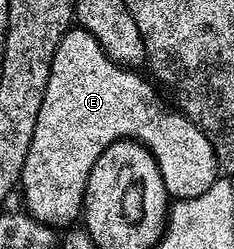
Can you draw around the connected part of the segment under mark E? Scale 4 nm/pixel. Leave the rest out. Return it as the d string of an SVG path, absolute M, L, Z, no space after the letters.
M73 26L69 28L68 31L65 32L61 40L58 42L58 50L54 54L54 58L52 59L52 65L50 66L50 78L46 82L46 94L42 98L42 110L38 110L38 118L34 122L34 134L32 135L32 141L30 142L30 150L26 150L26 162L22 166L22 174L20 175L20 183L18 185L19 191L21 193L24 191L25 206L23 205L23 207L26 209L27 215L31 216L32 219L36 221L36 223L47 224L48 227L53 230L61 230L60 228L64 227L65 227L64 229L67 229L69 226L72 226L72 225L67 226L67 224L72 224L75 222L75 220L77 223L77 221L79 221L82 216L82 209L84 206L84 187L86 186L86 182L90 178L90 170L94 166L94 162L98 162L98 158L109 148L109 146L111 146L111 144L116 143L117 140L123 140L125 138L135 138L137 141L139 141L139 143L143 144L144 147L147 148L148 153L150 153L150 155L152 155L152 157L156 159L156 165L158 166L158 170L162 174L162 182L164 183L164 188L166 191L168 191L168 195L169 197L171 197L173 201L185 200L186 198L198 198L198 194L204 194L206 190L210 190L210 186L214 186L214 182L218 178L218 165L216 163L216 155L214 154L214 150L210 146L210 142L206 138L206 134L202 134L202 130L198 130L198 126L194 122L190 122L183 112L177 110L175 107L172 106L169 106L169 108L167 108L167 106L164 105L163 98L160 97L159 94L156 93L154 89L152 89L153 81L151 79L148 79L149 81L143 80L143 78L139 76L140 74L141 73L139 71L129 70L127 67L115 64L115 62L111 60L111 58L109 58L109 56L107 56L107 54L101 50L99 42L95 38L93 38L93 36L91 36L87 32L87 30L85 30L82 27Z

